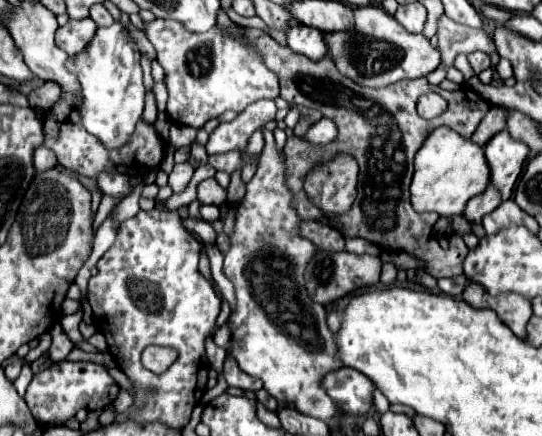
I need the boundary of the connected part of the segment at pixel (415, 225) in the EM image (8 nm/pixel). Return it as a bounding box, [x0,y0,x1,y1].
[245,28,491,278]

